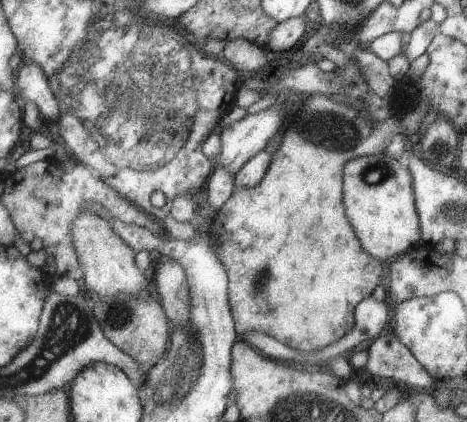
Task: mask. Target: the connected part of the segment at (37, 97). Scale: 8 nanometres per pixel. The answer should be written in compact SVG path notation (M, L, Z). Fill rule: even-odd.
M25 61L23 68L19 72L19 91L19 97L23 101L32 101L38 105L44 121L52 119L52 121L60 123L63 116L62 101L59 94L53 88L46 70L41 65Z

